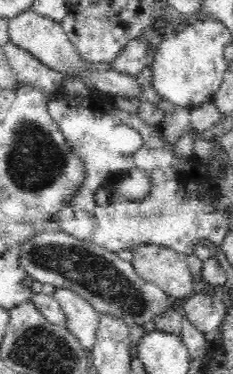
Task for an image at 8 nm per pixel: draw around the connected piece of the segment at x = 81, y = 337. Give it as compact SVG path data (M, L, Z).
M55 287L53 295L59 300L62 312L66 315L66 327L82 349L90 354L96 344L96 336L101 323L100 313L78 293Z

